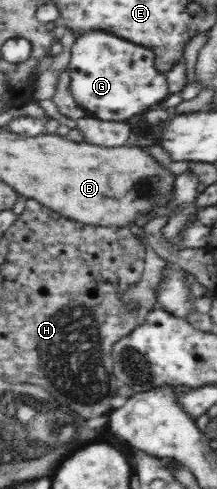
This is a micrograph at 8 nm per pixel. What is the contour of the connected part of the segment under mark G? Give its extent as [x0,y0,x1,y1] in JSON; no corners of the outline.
[68,29,171,122]

